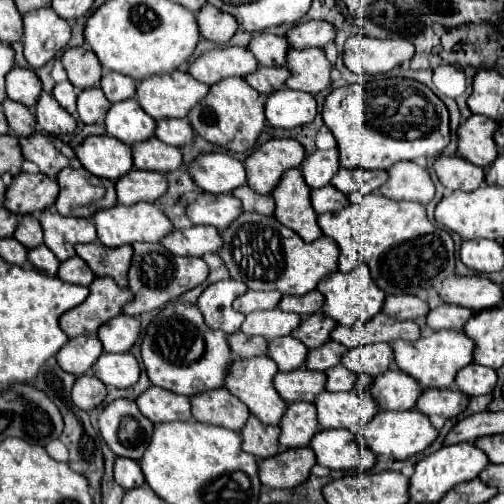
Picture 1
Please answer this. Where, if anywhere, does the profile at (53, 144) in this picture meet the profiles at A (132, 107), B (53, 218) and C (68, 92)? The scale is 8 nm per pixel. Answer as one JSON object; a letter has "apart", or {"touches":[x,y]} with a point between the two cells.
{"A":"apart","B":"apart","C":"apart"}

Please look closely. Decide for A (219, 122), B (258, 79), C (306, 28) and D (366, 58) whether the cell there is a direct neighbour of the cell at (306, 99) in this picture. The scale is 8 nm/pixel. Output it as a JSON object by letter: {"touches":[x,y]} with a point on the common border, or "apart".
{"A":{"touches":[264,110]},"B":{"touches":[275,91]},"C":"apart","D":"apart"}

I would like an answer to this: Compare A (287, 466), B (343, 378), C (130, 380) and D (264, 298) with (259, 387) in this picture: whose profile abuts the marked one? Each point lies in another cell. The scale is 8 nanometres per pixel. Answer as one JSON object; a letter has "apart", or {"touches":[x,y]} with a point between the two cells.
{"A":"apart","B":"apart","C":"apart","D":"apart"}

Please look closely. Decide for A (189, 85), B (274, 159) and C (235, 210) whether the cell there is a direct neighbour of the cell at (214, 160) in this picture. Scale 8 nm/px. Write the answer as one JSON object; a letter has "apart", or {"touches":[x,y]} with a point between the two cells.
{"A":"apart","B":{"touches":[246,173]},"C":{"touches":[216,193]}}

